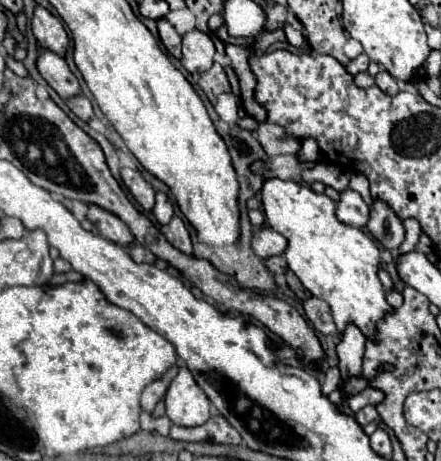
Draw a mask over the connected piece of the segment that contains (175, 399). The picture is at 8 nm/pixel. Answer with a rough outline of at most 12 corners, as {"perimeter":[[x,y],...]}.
{"perimeter":[[185,366],[167,388],[165,408],[177,426],[209,420],[209,398]]}

